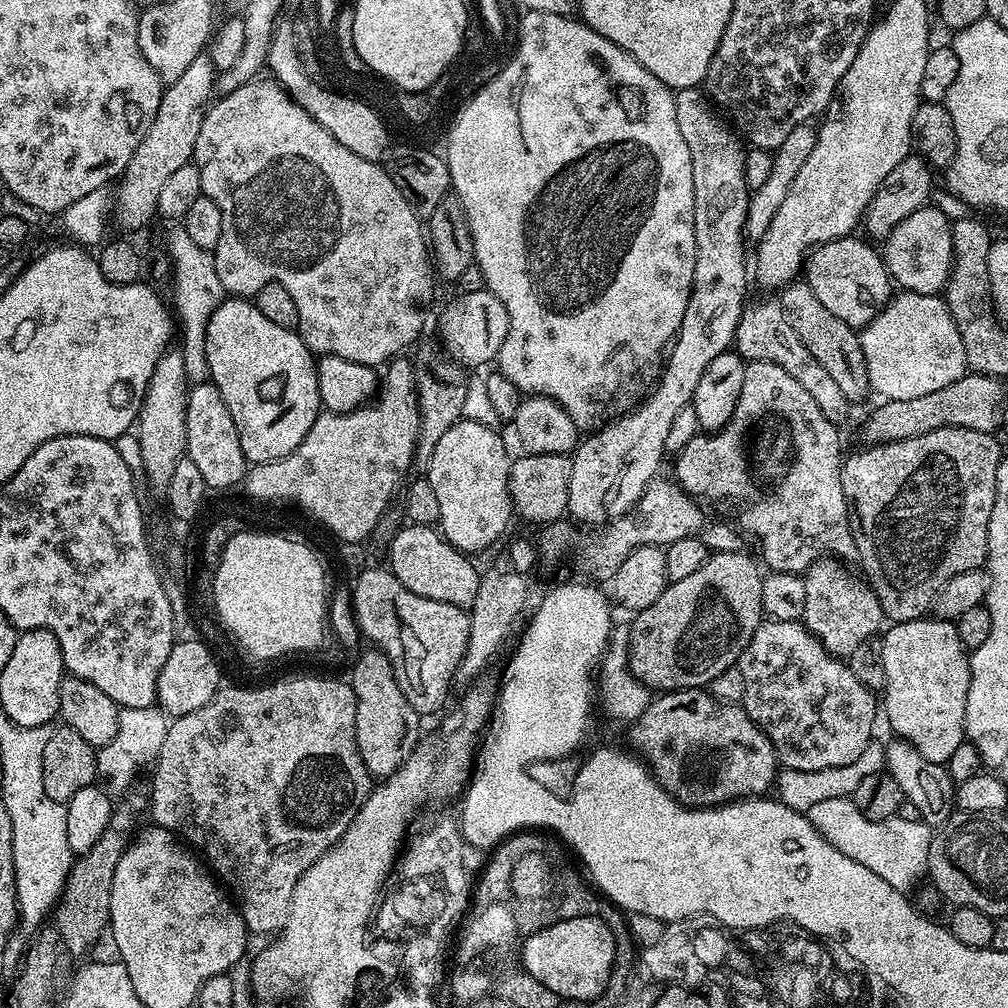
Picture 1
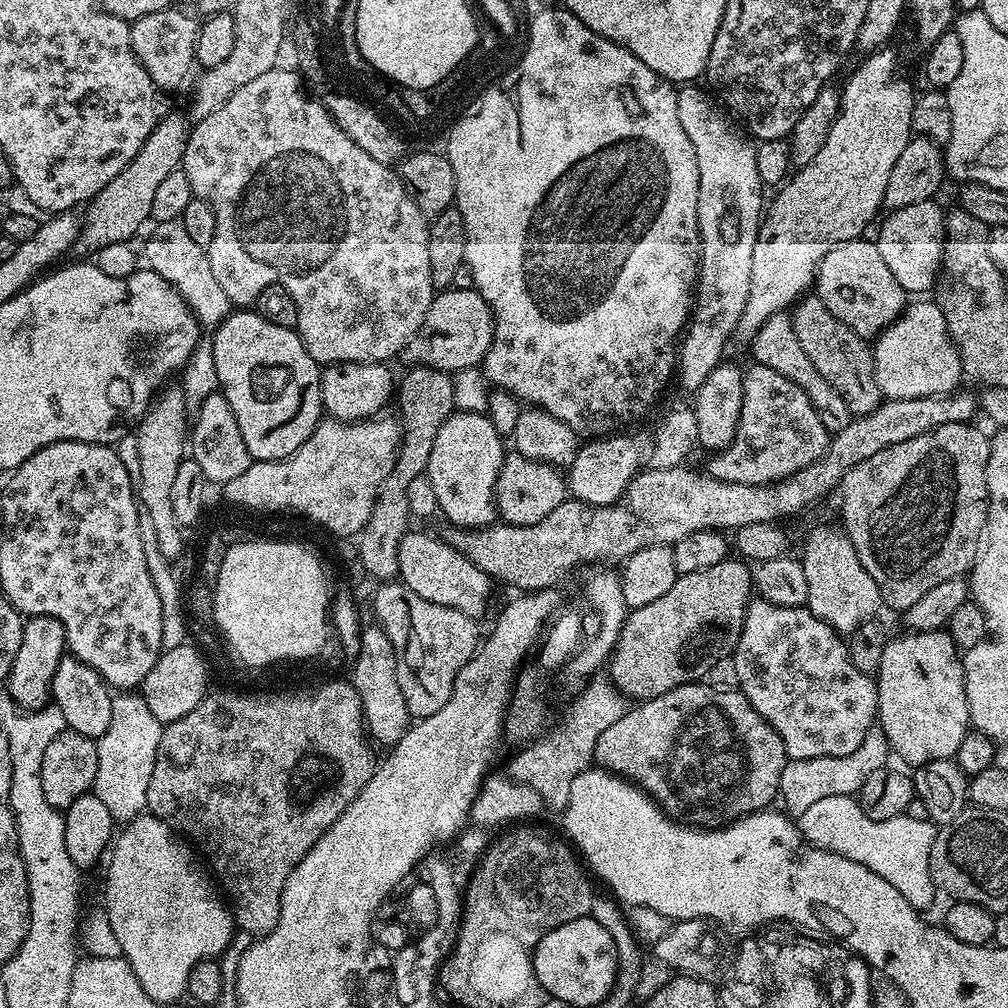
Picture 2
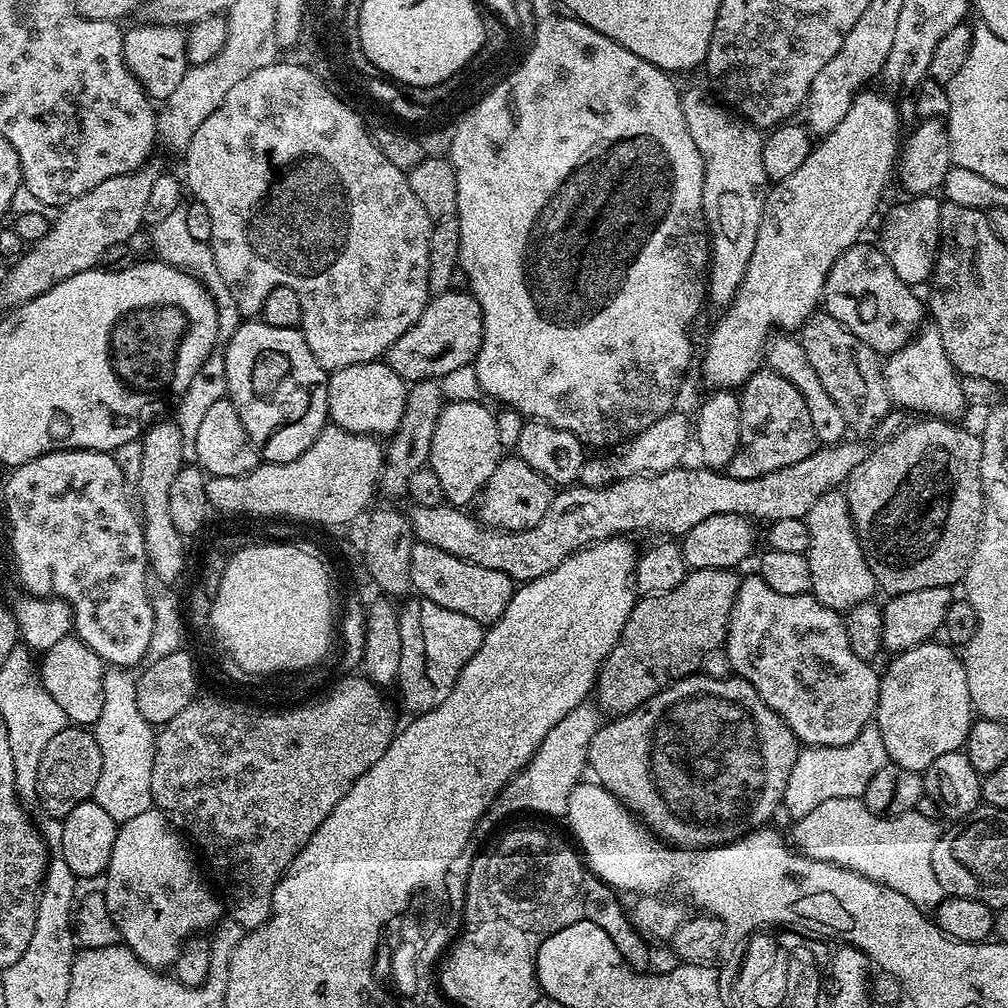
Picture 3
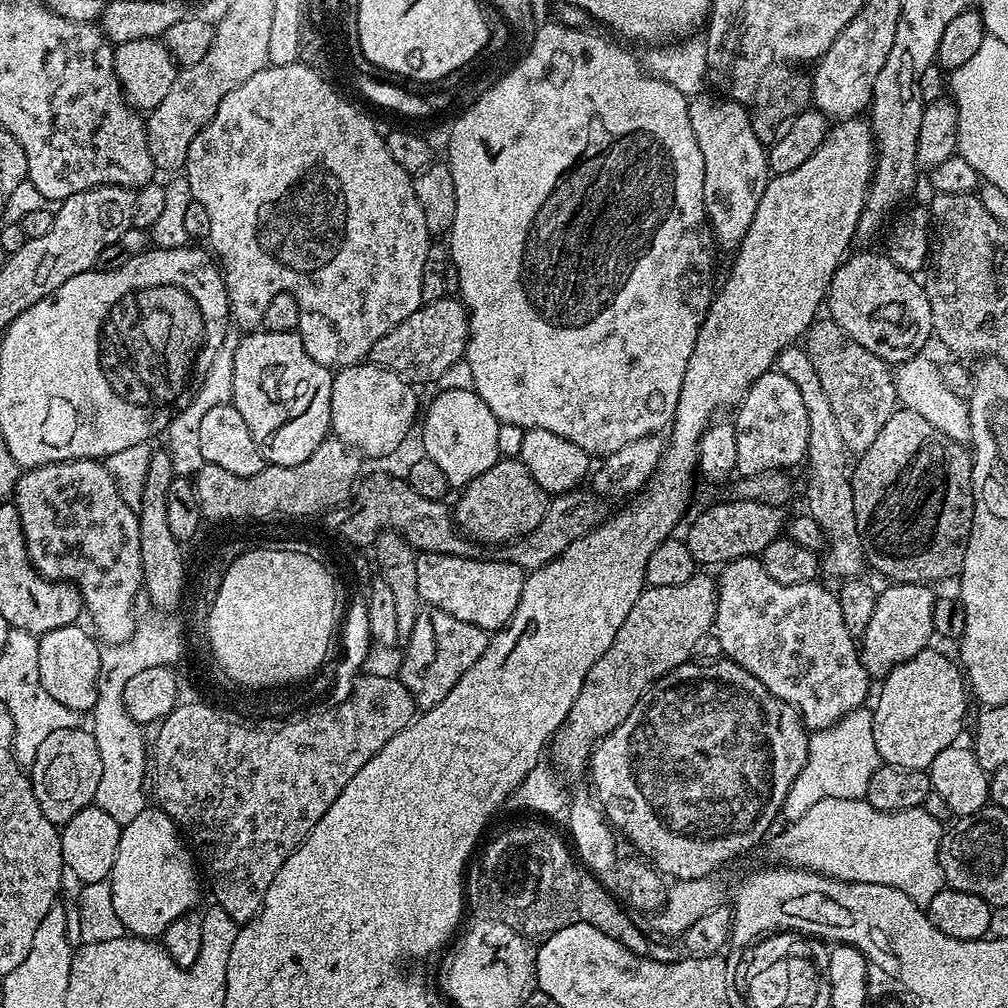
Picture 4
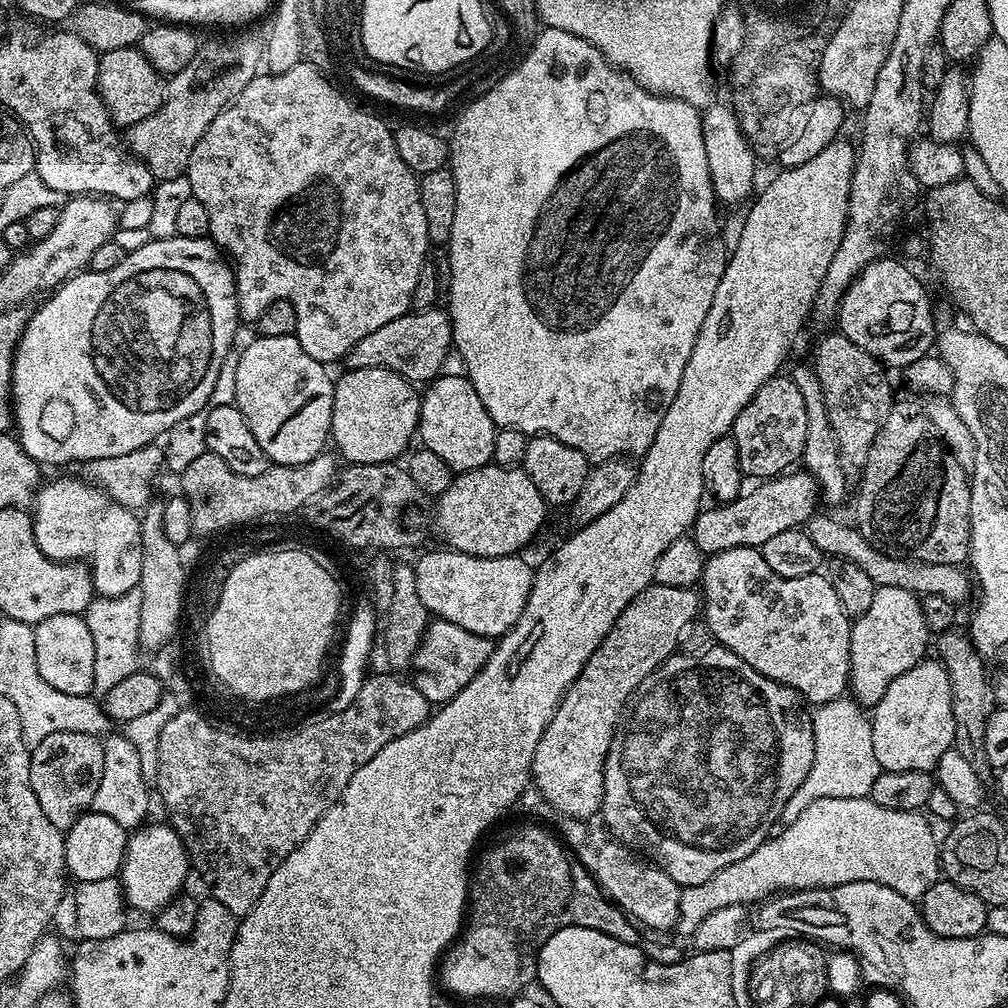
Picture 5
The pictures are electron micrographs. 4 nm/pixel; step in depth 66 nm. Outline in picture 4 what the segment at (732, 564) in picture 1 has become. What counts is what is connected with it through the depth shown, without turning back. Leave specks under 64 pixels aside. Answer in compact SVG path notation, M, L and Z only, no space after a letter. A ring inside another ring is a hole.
M697 574L682 582L682 586L645 587L638 602L630 606L626 622L622 622L618 634L614 634L610 650L606 650L606 654L602 654L602 658L590 666L590 674L586 674L586 682L582 682L582 690L578 690L578 698L574 698L574 706L570 706L567 720L561 728L556 729L556 735L550 741L551 747L556 747L557 762L566 771L580 772L583 768L585 771L592 758L592 749L622 723L630 710L634 710L640 695L660 677L693 659L694 653L701 647L700 639L713 631L716 622L716 586L717 581L713 577L711 580L708 576Z

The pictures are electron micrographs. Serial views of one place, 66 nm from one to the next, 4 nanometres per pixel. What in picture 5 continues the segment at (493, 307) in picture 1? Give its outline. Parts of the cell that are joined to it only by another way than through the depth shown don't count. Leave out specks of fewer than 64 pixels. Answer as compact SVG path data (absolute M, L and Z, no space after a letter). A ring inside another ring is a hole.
M433 306L421 312L409 310L402 318L394 318L394 322L386 322L386 326L374 330L374 334L366 334L362 342L344 355L342 364L348 370L385 368L409 382L431 382L440 375L442 362L453 348L452 320L443 307Z

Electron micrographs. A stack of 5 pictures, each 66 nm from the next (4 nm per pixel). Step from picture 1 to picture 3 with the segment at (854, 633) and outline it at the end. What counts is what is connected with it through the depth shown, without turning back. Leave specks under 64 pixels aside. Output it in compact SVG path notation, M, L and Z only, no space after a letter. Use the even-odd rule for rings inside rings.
M840 490L822 494L822 498L810 506L806 523L810 530L810 546L806 555L810 562L811 595L822 602L822 606L841 614L847 613L849 608L869 603L875 597L872 595L878 592L876 579L874 574L870 574L870 566L866 566L860 539L856 537L856 528L852 524L847 495Z

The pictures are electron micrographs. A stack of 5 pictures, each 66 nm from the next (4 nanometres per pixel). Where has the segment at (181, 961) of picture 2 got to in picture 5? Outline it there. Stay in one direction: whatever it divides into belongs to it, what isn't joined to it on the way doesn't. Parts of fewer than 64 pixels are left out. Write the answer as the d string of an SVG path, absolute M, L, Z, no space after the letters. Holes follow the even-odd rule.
M167 822L145 823L128 837L128 849L124 855L124 865L120 867L119 881L123 888L124 903L129 909L155 914L161 912L171 900L181 895L184 883L190 873L188 851L180 841L180 836Z

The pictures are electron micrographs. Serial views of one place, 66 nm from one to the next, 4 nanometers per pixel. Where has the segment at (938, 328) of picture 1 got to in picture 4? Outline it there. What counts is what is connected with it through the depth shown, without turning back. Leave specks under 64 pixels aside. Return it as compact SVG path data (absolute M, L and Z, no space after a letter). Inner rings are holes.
M921 354L915 356L913 360L899 365L895 369L894 379L896 382L896 399L903 407L914 410L914 414L922 414L922 418L926 418L926 422L930 422L936 427L936 431L944 437L945 441L956 444L964 444L964 446L972 443L972 427L970 426L970 410L968 409L967 399L955 388L950 387L944 380L944 373L932 360L927 360L927 355Z

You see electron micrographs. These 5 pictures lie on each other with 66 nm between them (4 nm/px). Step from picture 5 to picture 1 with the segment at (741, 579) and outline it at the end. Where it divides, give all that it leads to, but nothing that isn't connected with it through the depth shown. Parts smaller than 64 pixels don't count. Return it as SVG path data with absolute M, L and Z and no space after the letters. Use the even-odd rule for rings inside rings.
M768 618L761 622L758 630L754 630L754 638L750 638L750 642L745 646L744 652L738 661L738 667L742 672L743 681L745 682L742 707L746 710L749 718L770 738L770 742L776 751L777 761L785 769L790 771L818 771L846 766L848 763L858 759L859 755L866 750L868 744L874 740L872 727L876 724L876 716L878 720L877 697L866 686L862 686L862 682L858 682L858 678L854 678L854 674L849 670L847 663L843 659L831 656L825 650L819 638L813 632L808 631L800 620L774 620Z

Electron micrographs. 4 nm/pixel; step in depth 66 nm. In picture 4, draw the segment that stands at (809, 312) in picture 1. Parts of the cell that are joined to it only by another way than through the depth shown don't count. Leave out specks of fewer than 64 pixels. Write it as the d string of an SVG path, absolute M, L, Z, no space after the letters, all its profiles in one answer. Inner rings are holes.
M831 318L817 319L806 333L807 340L808 357L810 362L814 362L814 370L822 381L826 398L830 398L842 442L849 453L863 454L870 450L874 438L878 438L878 430L886 426L886 418L897 410L893 369L882 358L870 354L866 346L858 346L858 342L854 342L854 338L850 338L850 334L846 334L846 330L842 330L842 326L835 324Z

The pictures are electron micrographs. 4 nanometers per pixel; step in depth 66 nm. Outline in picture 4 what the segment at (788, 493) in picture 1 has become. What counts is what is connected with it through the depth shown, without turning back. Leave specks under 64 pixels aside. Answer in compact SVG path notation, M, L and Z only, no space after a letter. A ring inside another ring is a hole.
M778 371L767 372L750 386L750 390L738 405L740 413L734 417L736 426L736 445L738 446L738 462L736 471L741 477L760 476L764 472L792 470L796 463L803 461L808 454L810 438L810 422L806 422L806 405L802 402L802 394L798 386L786 378L786 374Z

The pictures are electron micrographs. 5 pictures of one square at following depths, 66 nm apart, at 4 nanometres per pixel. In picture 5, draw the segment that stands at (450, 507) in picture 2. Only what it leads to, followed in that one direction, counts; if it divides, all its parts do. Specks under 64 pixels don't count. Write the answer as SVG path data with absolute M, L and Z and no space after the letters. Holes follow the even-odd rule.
M439 375L425 388L428 389L423 389L420 398L419 443L434 454L438 454L438 458L442 458L442 462L446 462L446 466L450 466L456 474L493 463L494 438L498 429L490 414L486 414L486 406L482 406L482 398L478 398L478 390L474 390L467 376Z

